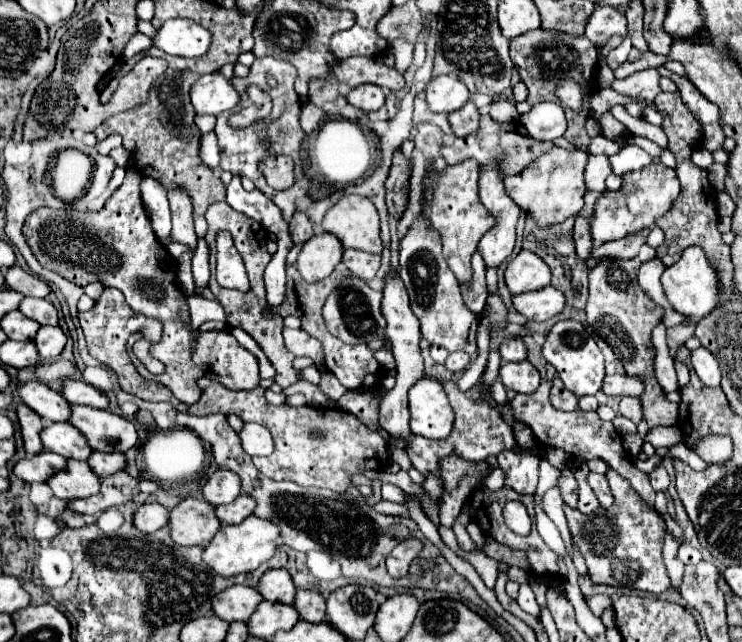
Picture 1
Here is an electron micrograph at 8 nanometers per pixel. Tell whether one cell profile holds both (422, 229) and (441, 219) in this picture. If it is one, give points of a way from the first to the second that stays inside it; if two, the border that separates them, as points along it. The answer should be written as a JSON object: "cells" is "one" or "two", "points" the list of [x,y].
{"cells":"two","points":[[429,218],[434,229],[441,235],[444,259],[448,267],[454,272],[461,286]]}

